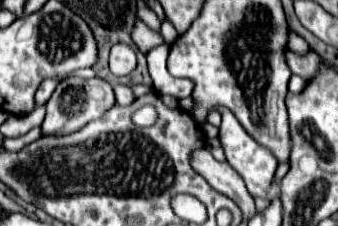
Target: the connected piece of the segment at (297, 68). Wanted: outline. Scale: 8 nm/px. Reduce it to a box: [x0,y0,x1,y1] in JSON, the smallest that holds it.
[287,51,321,81]

